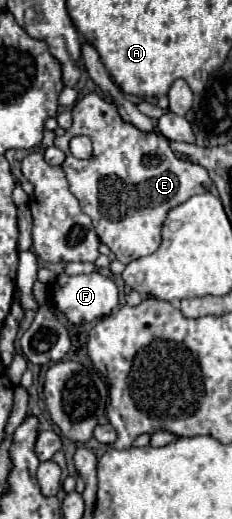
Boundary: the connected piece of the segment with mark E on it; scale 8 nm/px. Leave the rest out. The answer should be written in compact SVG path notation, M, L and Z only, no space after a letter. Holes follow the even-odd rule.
M95 92L81 98L73 106L71 114L73 114L73 126L67 130L65 136L55 138L55 146L61 148L67 156L67 160L61 164L61 168L67 176L69 190L79 200L81 210L87 216L91 216L99 240L111 248L111 252L117 256L119 262L129 264L135 258L153 254L159 248L161 228L163 228L163 222L167 220L169 210L183 204L185 200L189 200L195 194L209 192L209 188L213 186L211 176L207 174L207 170L203 166L199 166L195 162L187 162L183 158L177 158L165 136L161 136L157 132L143 132L137 126L131 126L129 122L125 122L119 116L115 102L103 98ZM79 134L89 136L93 142L93 158L89 158L89 160L79 160L69 150L71 138L75 138Z

